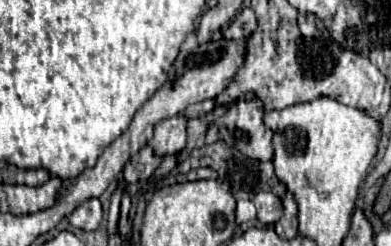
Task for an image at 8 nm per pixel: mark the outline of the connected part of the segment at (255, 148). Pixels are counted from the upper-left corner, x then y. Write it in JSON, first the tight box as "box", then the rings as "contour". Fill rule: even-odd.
{"box":[219,101,273,161],"contour":[[[237,101],[219,119],[219,137],[243,155],[259,161],[273,159],[273,131],[263,123],[261,101]]]}

